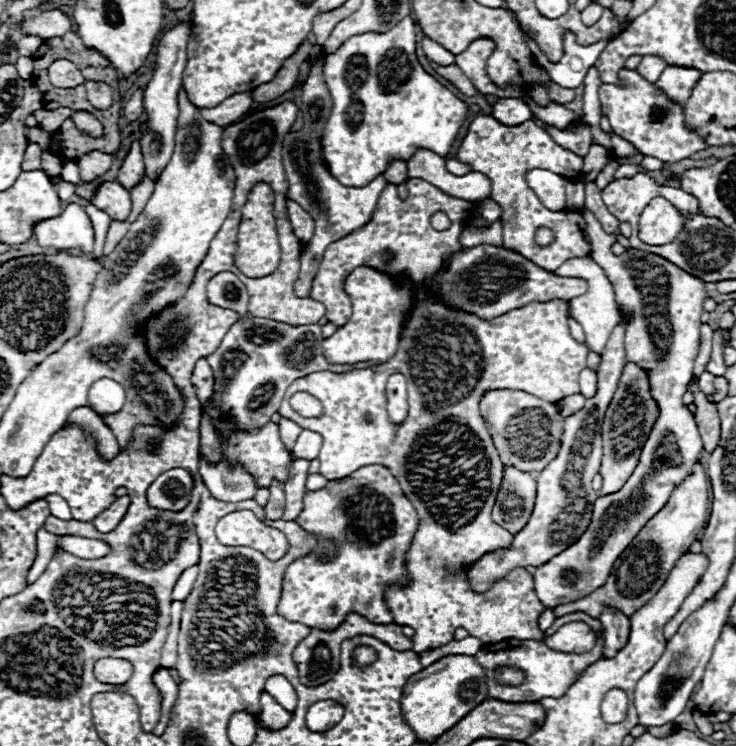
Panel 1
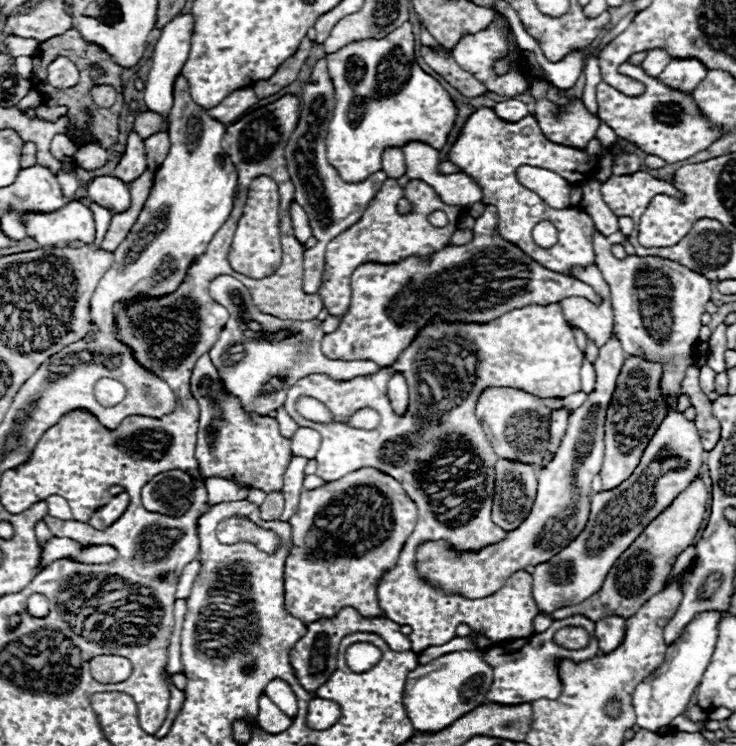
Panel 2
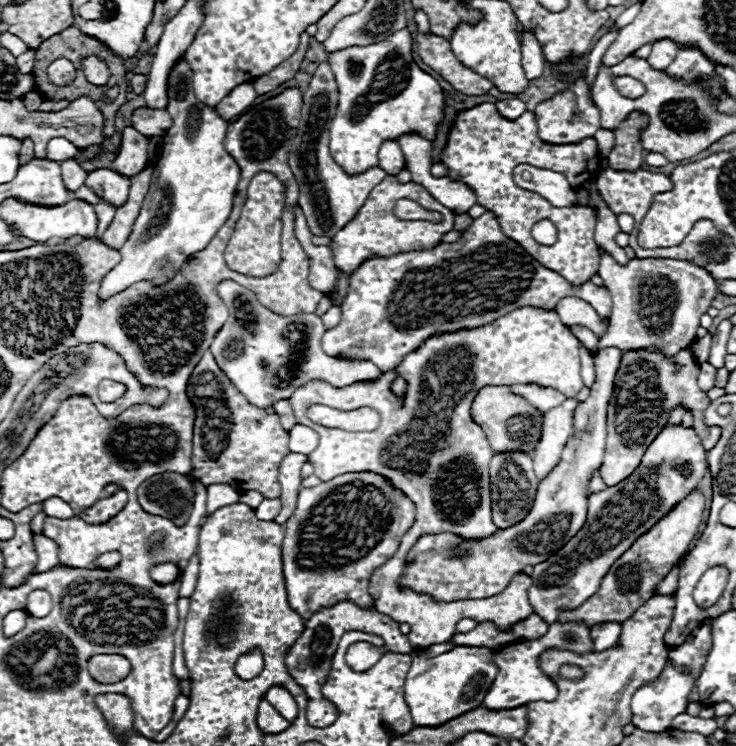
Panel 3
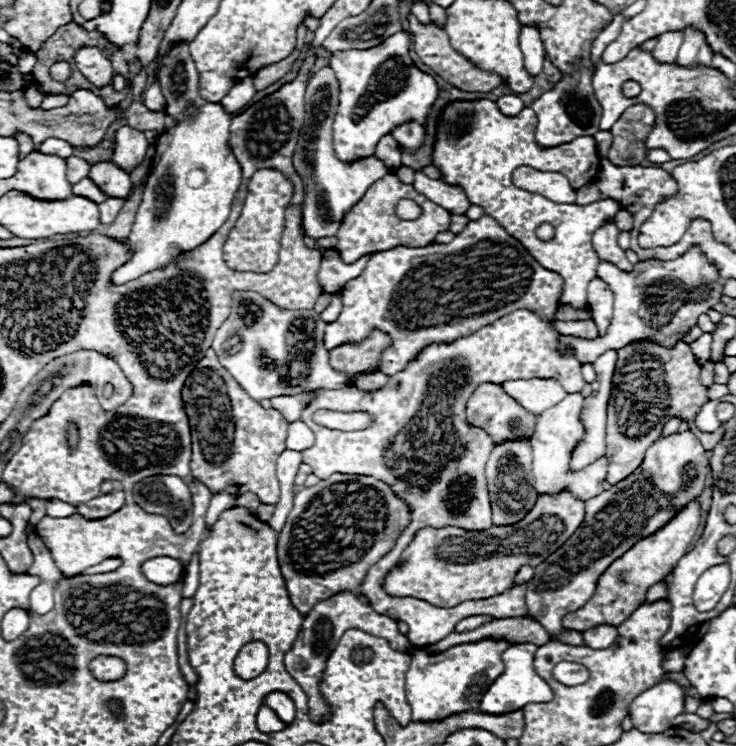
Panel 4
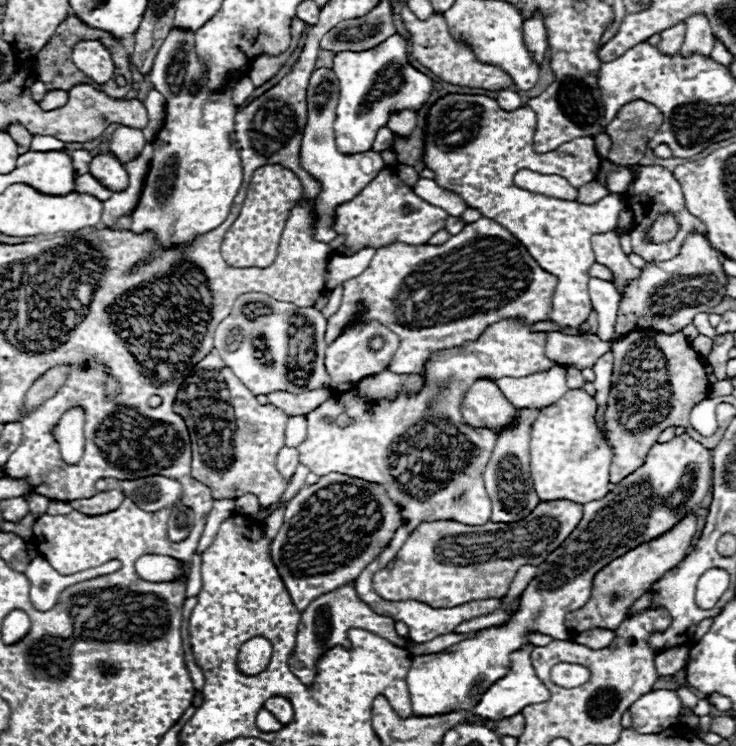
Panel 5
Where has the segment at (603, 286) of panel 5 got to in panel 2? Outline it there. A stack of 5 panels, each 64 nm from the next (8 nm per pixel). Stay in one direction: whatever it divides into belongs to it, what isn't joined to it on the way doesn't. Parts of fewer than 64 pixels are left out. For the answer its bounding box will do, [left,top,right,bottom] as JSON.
[322,204,598,368]

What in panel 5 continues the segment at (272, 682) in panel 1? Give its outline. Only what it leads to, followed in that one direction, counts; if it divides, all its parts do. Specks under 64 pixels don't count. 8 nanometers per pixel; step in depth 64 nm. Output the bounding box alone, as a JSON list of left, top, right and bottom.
[264,696,294,724]

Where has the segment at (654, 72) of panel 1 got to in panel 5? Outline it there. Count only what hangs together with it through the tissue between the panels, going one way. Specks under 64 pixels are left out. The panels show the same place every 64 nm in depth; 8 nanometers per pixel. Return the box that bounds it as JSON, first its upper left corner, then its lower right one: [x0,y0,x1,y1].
[658,22,686,56]

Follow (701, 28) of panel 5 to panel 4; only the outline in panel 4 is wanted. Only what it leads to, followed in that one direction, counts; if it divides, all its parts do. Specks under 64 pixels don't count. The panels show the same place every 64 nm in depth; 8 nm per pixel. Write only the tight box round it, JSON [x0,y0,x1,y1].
[676,30,712,66]

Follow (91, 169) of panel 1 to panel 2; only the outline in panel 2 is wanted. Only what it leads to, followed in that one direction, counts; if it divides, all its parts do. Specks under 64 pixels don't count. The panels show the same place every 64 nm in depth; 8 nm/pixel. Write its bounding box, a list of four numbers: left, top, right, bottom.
[76,144,108,170]

